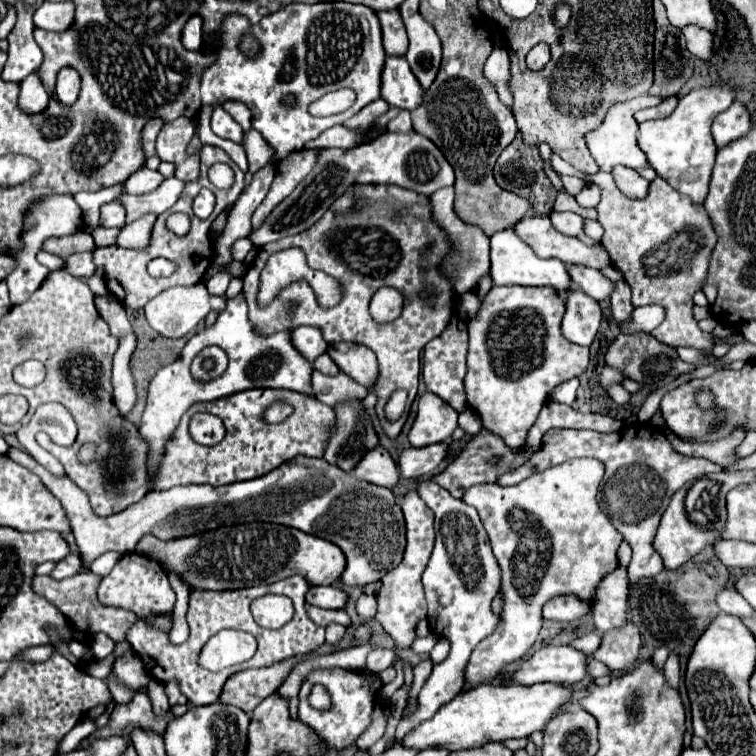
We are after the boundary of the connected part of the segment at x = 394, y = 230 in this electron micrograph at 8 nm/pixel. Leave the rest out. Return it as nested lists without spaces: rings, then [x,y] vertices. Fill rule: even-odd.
[[[396,184],[348,186],[348,190],[334,200],[334,204],[312,228],[259,248],[256,260],[252,266],[248,266],[244,276],[248,318],[252,320],[254,330],[262,336],[278,330],[298,328],[306,322],[306,326],[320,328],[328,344],[356,342],[368,346],[378,356],[380,364],[380,380],[372,388],[372,392],[378,394],[376,414],[384,432],[390,438],[396,438],[406,422],[406,416],[390,422],[386,420],[384,406],[388,404],[392,392],[400,388],[408,392],[408,398],[416,398],[420,352],[450,324],[456,288],[454,280],[444,272],[444,258],[452,250],[454,246],[448,232],[432,218],[432,202],[428,196],[398,188]],[[294,244],[300,244],[300,248],[306,252],[306,260],[312,270],[322,270],[338,280],[342,290],[340,304],[334,308],[322,308],[312,286],[302,280],[282,290],[272,301],[272,306],[259,306],[256,300],[258,278],[270,254]],[[382,286],[392,286],[404,294],[404,310],[390,324],[374,322],[368,312],[372,294]]]

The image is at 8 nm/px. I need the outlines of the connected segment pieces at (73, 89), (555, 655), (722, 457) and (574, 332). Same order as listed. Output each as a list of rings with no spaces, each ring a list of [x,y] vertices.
[[[62,68],[58,74],[58,88],[56,88],[56,98],[60,102],[72,104],[78,98],[80,92],[80,76],[74,68]]]
[[[544,646],[536,650],[530,660],[526,660],[518,670],[510,672],[510,680],[516,684],[538,684],[538,682],[554,682],[564,686],[576,686],[582,680],[590,678],[588,674],[588,656],[572,646]]]
[[[664,428],[664,432],[666,432],[668,440],[672,442],[674,450],[678,450],[682,454],[688,454],[688,456],[704,456],[704,458],[712,460],[714,464],[718,464],[722,470],[728,470],[732,464],[740,462],[740,456],[736,456],[736,448],[746,438],[744,428],[734,428],[732,436],[724,436],[724,440],[716,440],[712,444],[686,444],[686,442],[680,442],[666,428]]]
[[[570,288],[562,294],[566,298],[566,314],[562,320],[562,334],[566,340],[590,346],[600,328],[600,306],[580,288]]]

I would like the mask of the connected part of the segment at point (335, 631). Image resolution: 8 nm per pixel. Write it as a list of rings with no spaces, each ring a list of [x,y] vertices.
[[[328,624],[326,626],[326,642],[328,644],[338,644],[344,638],[344,632],[346,632],[346,628],[340,626],[340,624]]]

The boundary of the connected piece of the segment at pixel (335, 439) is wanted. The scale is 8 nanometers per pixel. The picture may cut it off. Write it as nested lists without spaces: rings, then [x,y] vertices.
[[[342,400],[334,406],[336,424],[332,426],[324,460],[352,472],[364,452],[380,446],[372,418],[362,400]]]

